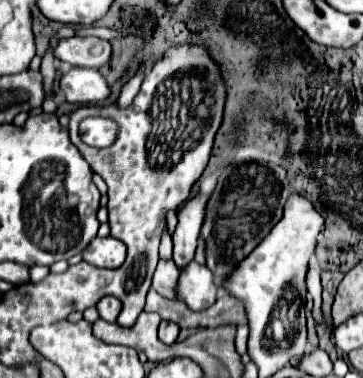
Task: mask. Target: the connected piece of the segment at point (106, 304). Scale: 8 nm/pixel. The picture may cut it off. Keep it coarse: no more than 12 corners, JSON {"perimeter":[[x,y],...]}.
{"perimeter":[[115,296],[97,302],[103,320],[115,322],[121,302]]}

